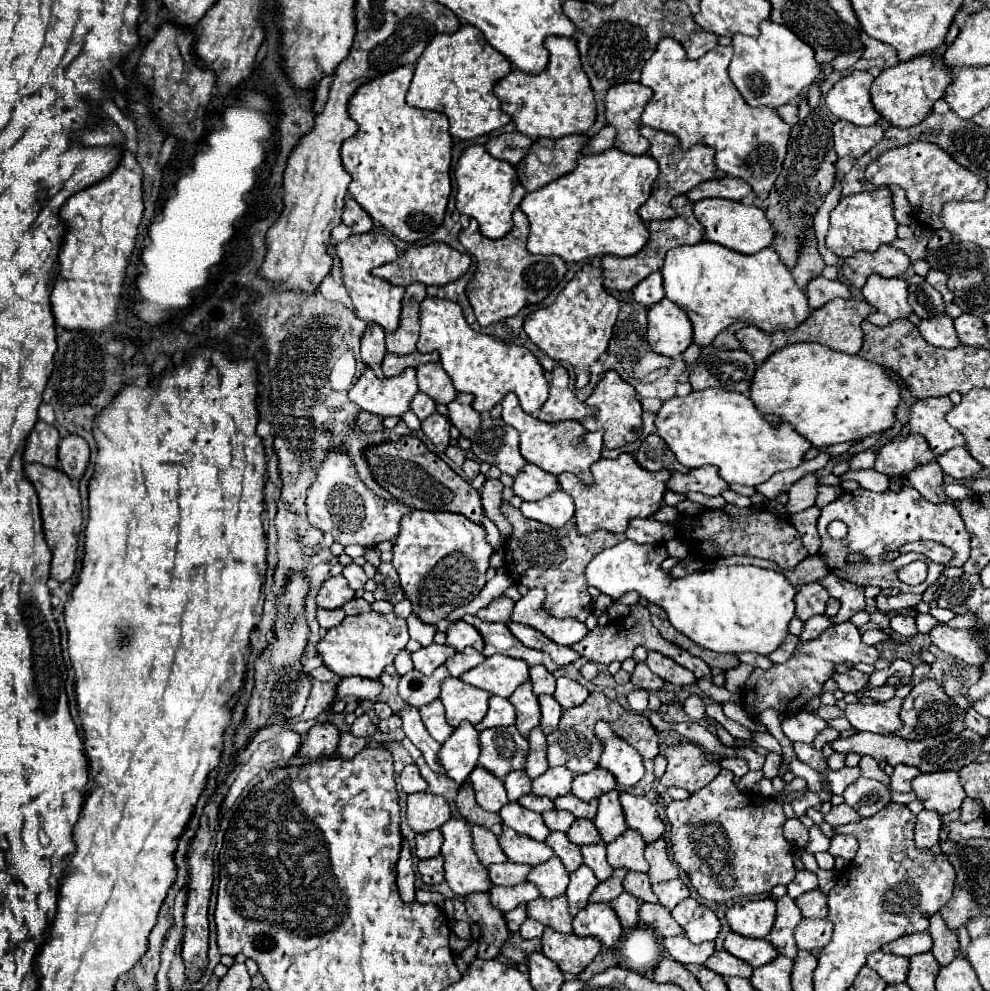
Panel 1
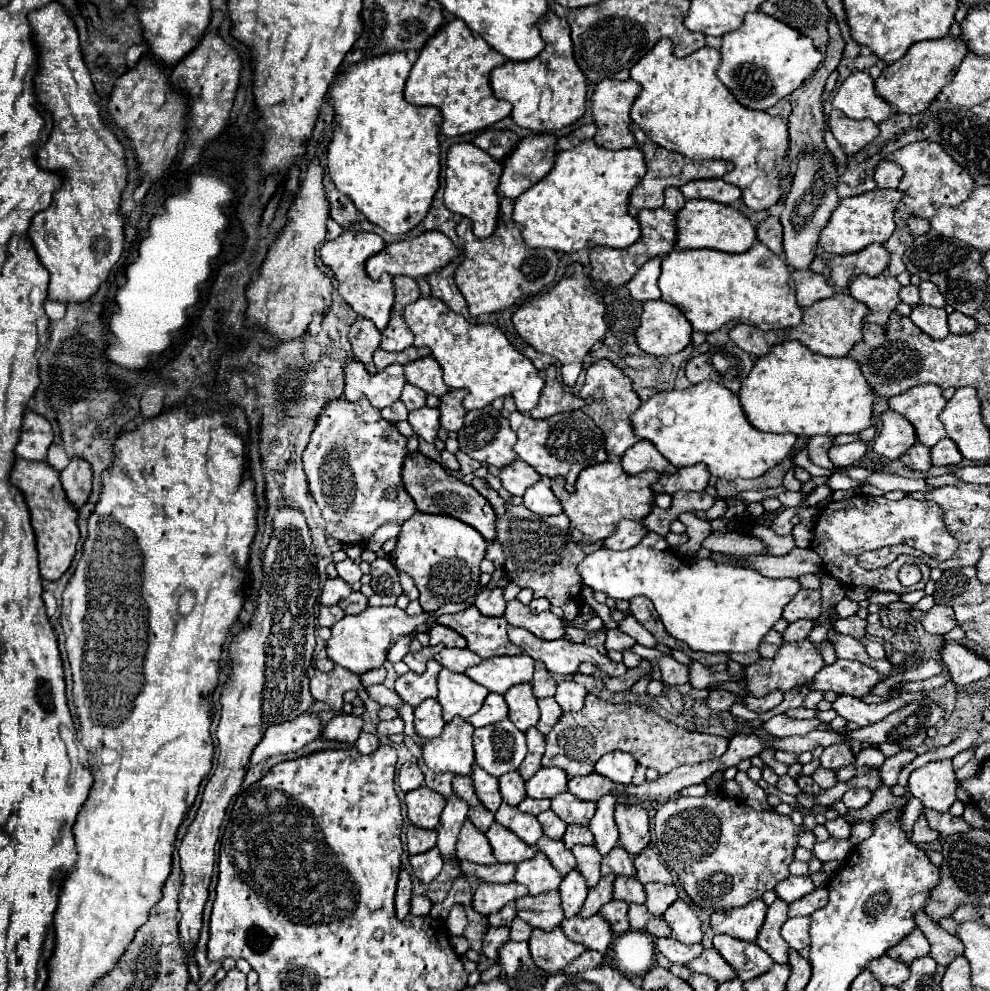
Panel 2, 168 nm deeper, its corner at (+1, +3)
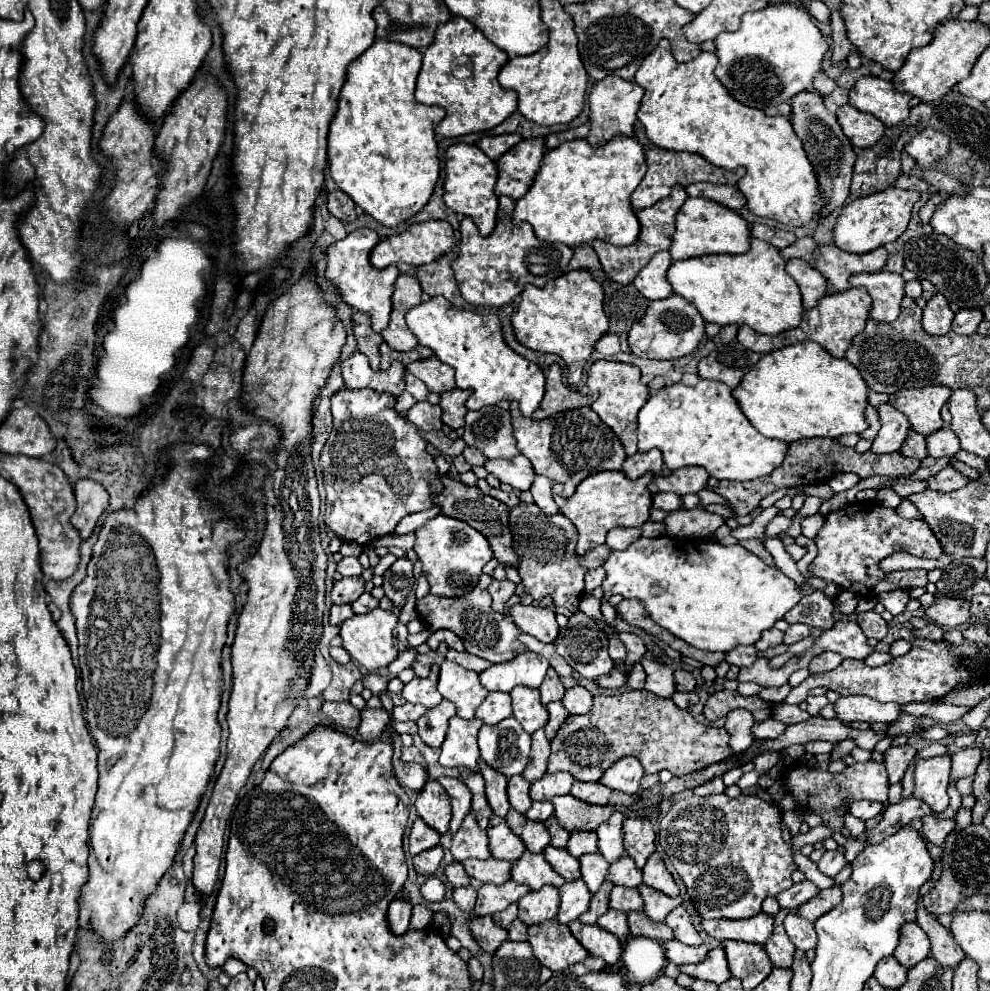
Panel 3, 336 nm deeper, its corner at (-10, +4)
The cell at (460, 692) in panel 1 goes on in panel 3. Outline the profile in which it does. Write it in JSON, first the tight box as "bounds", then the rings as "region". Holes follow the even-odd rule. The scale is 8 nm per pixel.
{"bounds":[438,661,488,719],"region":[[[452,661],[440,663],[438,691],[444,699],[456,705],[458,717],[462,719],[472,719],[474,711],[488,695],[488,689],[484,689],[478,681],[478,673],[472,673]]]}

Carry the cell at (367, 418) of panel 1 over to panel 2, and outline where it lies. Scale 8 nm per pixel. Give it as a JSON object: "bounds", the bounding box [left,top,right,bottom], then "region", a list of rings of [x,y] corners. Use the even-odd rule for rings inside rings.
{"bounds":[303,400,415,544],"region":[[[331,400],[325,404],[311,434],[311,442],[303,452],[303,468],[309,480],[309,492],[327,522],[327,536],[337,538],[343,544],[365,544],[379,526],[389,522],[403,524],[415,514],[415,502],[401,482],[401,464],[405,456],[405,436],[395,428],[395,424],[385,420],[381,412],[369,404],[369,400]]]}

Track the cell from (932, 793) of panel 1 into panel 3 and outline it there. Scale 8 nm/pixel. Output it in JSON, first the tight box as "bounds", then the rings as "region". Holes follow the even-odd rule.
{"bounds":[912,755,950,813],"region":[[[950,755],[920,759],[914,765],[914,791],[912,797],[924,801],[934,813],[942,813],[948,807],[948,779],[950,779]]]}

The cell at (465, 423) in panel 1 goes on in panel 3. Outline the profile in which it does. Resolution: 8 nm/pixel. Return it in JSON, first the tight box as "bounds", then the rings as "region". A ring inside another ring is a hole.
{"bounds":[440,389,470,429],"region":[[[450,389],[440,395],[440,407],[442,407],[442,421],[450,429],[460,429],[464,425],[464,415],[466,415],[466,399],[470,397],[468,389]]]}

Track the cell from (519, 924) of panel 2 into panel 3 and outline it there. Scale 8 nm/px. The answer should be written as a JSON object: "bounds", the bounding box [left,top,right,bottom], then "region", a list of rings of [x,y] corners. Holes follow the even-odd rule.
{"bounds":[508,919,528,941],"region":[[[514,919],[512,927],[508,929],[508,939],[510,941],[526,941],[526,937],[528,937],[526,931],[528,931],[528,927],[520,919]]]}

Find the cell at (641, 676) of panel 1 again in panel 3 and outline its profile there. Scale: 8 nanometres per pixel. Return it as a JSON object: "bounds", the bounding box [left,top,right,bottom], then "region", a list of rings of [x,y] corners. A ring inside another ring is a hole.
{"bounds":[594,669,626,689],"region":[[[612,669],[608,675],[604,675],[604,677],[600,677],[600,679],[594,679],[600,687],[614,687],[614,689],[620,689],[620,687],[624,687],[626,685],[626,675],[624,675],[624,671],[620,671],[620,669]]]}

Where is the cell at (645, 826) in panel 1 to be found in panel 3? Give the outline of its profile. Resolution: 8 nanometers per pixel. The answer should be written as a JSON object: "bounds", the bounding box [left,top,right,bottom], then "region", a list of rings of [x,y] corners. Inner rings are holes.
{"bounds":[622,817,654,869],"region":[[[628,817],[622,825],[624,831],[624,851],[634,859],[636,867],[642,869],[648,857],[654,853],[654,829],[648,819]]]}

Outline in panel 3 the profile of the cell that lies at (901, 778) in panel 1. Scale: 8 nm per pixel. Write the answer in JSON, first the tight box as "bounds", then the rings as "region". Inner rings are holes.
{"bounds":[884,745,916,783],"region":[[[912,745],[890,747],[884,753],[884,763],[886,763],[886,769],[888,769],[888,781],[890,783],[900,783],[900,779],[904,777],[906,769],[912,763],[914,757],[916,757],[916,749]]]}

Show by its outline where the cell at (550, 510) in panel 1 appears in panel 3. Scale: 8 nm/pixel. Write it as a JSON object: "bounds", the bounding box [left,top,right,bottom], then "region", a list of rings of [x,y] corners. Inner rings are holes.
{"bounds":[530,475,558,515],"region":[[[536,475],[536,479],[532,481],[532,487],[530,487],[530,493],[534,497],[534,503],[548,515],[552,513],[558,513],[558,507],[552,499],[552,481],[546,479],[546,477],[540,477]]]}

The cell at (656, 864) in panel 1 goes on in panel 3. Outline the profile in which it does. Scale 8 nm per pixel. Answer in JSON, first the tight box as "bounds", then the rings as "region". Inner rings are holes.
{"bounds":[642,853,680,897],"region":[[[654,853],[648,863],[644,865],[642,869],[644,873],[644,883],[656,891],[662,891],[664,895],[670,895],[670,897],[676,897],[680,891],[678,891],[678,885],[674,883],[670,871],[666,869],[662,857],[658,853]]]}

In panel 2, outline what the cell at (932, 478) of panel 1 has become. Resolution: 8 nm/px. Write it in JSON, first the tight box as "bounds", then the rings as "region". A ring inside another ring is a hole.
{"bounds":[901,444,933,472],"region":[[[915,444],[905,456],[901,456],[901,462],[915,472],[927,472],[933,466],[931,464],[931,448],[925,448],[923,444]]]}

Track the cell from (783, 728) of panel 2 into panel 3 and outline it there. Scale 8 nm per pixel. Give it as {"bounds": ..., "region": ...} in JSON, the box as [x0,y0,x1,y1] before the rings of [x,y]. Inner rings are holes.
{"bounds":[750,717,786,739],"region":[[[770,717],[770,719],[762,721],[762,723],[754,723],[750,731],[752,731],[754,739],[776,739],[778,735],[784,733],[784,729],[786,729],[784,723]]]}

